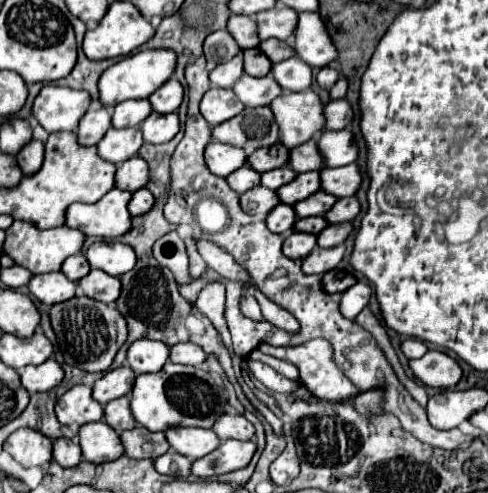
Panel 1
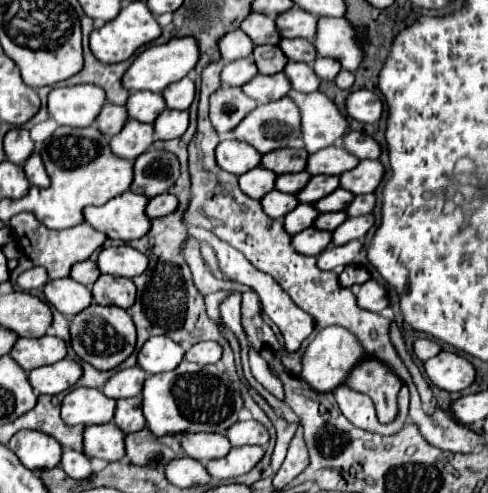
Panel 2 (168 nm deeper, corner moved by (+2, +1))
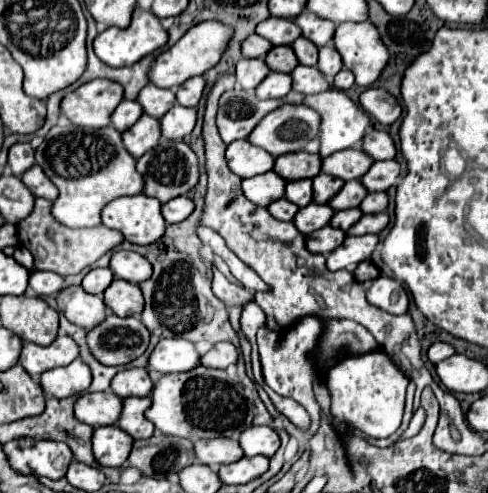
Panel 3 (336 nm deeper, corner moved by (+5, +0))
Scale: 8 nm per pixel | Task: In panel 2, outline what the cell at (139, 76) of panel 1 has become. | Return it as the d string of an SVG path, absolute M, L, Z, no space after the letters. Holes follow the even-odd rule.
M193 36L187 38L173 38L167 44L161 46L151 46L145 52L141 52L137 56L137 60L131 64L131 68L125 72L123 76L123 84L125 88L129 88L131 92L137 90L149 90L149 92L163 92L169 84L185 78L197 64L197 56L199 56L199 48L197 48L197 40L193 40Z

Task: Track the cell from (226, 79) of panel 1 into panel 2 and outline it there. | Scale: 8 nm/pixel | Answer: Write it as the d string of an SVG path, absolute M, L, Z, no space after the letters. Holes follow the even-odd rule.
M247 56L247 58L241 58L241 60L235 60L235 62L229 62L223 72L221 72L221 80L229 86L243 86L247 84L253 76L257 74L257 66L253 64L253 58Z

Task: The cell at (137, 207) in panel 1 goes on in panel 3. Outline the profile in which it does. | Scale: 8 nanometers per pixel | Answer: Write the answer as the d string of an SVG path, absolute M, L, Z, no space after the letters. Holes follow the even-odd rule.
M184 195L182 197L174 197L174 199L170 199L168 203L162 205L162 217L168 223L184 221L192 211L194 211L194 203Z

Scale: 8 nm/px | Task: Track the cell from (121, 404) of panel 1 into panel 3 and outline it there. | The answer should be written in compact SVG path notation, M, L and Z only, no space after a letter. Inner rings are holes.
M126 397L122 401L122 413L118 427L130 433L132 439L148 439L154 433L154 425L144 417L144 411L150 407L148 397Z

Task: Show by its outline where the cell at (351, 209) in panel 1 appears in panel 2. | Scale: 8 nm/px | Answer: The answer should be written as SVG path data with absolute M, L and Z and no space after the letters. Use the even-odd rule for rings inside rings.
M363 194L363 196L355 196L355 200L345 208L345 212L349 216L363 216L363 214L369 214L373 208L375 208L375 194Z

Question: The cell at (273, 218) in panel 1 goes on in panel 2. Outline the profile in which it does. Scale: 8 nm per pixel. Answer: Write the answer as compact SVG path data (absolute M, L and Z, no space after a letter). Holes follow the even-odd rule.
M299 204L295 210L291 210L287 216L285 216L285 230L295 236L299 234L301 230L313 226L313 220L319 216L319 212L309 206L309 204Z

